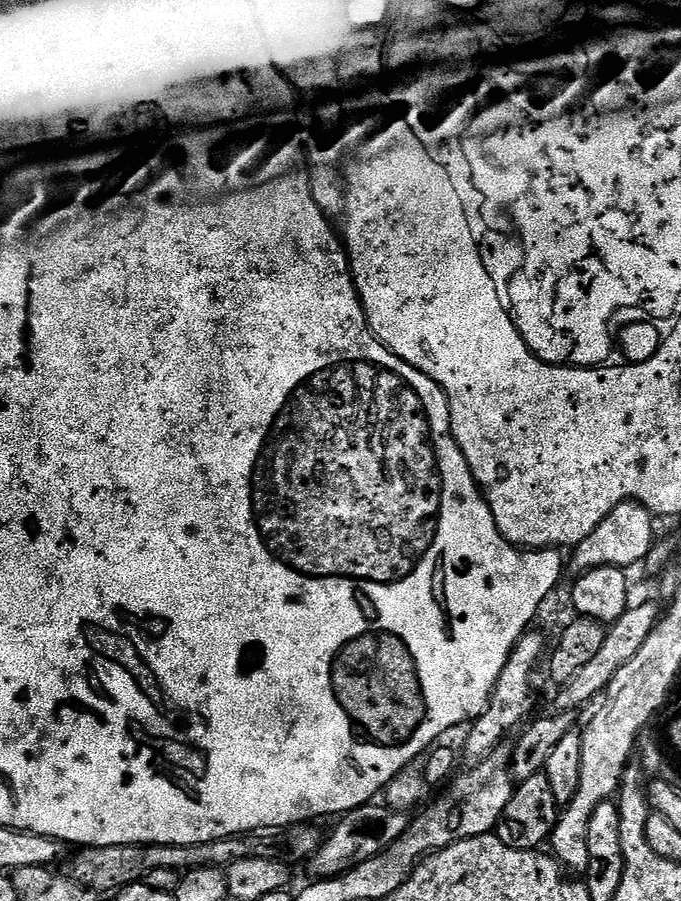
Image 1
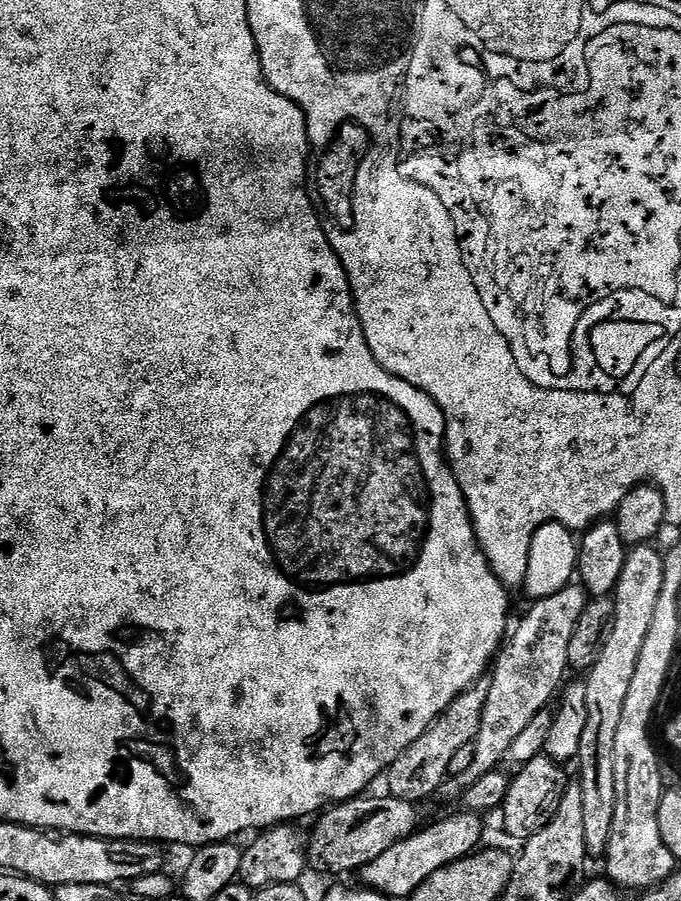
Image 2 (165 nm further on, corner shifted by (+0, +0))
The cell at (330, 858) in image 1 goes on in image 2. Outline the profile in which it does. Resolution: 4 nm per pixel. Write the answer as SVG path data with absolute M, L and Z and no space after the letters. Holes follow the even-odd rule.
M583 587L563 588L558 590L558 594L550 594L546 598L535 601L531 605L533 608L521 618L520 625L517 628L515 625L511 629L506 643L495 657L494 669L490 674L492 685L490 694L486 698L486 710L482 710L482 724L478 726L478 734L472 741L474 762L470 762L470 766L466 770L462 770L462 774L445 780L443 784L439 785L438 792L444 796L459 797L470 786L474 786L474 782L478 782L478 778L482 778L482 774L497 771L505 763L514 738L518 738L518 733L529 724L530 718L534 718L534 714L543 712L549 707L548 703L551 702L552 695L554 695L554 700L565 683L564 675L569 675L570 634L574 634L574 626L578 622L578 618L582 618L582 610L588 605L589 599L590 597Z

